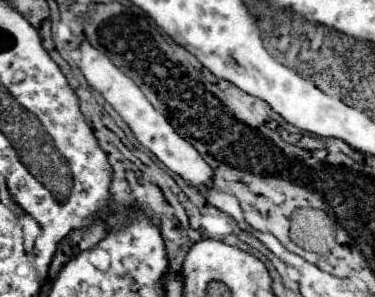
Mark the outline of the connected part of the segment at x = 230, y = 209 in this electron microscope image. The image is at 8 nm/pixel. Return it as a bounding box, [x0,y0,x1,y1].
[207,190,247,230]

